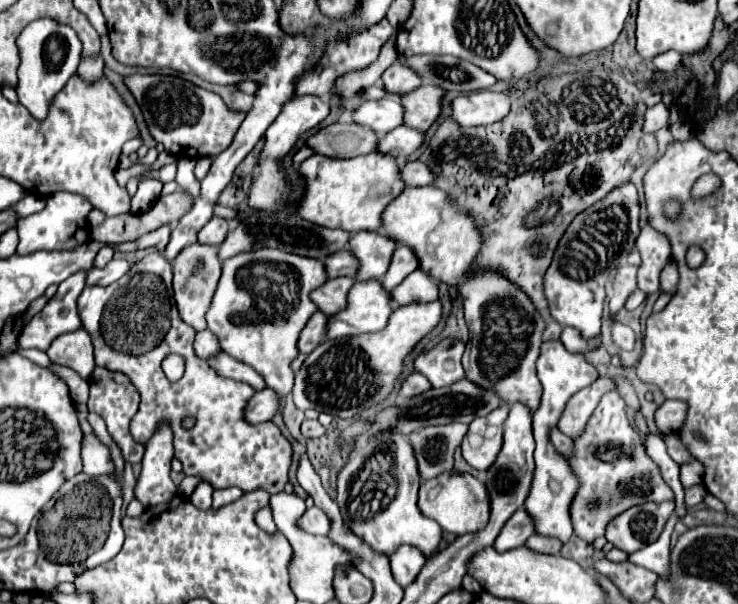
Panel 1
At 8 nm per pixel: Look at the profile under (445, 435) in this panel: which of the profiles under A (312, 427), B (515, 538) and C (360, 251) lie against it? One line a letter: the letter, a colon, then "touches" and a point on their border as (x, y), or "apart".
A: apart
B: apart
C: apart

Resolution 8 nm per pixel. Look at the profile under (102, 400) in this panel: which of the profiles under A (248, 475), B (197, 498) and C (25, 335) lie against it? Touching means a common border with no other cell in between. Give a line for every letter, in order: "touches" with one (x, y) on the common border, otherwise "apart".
A: touches (136, 390)
B: apart
C: apart

